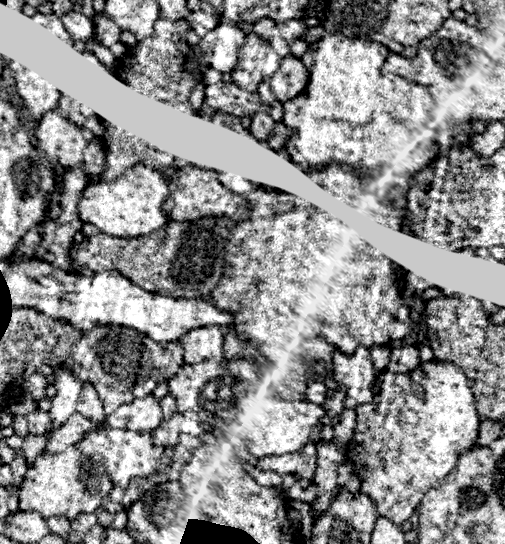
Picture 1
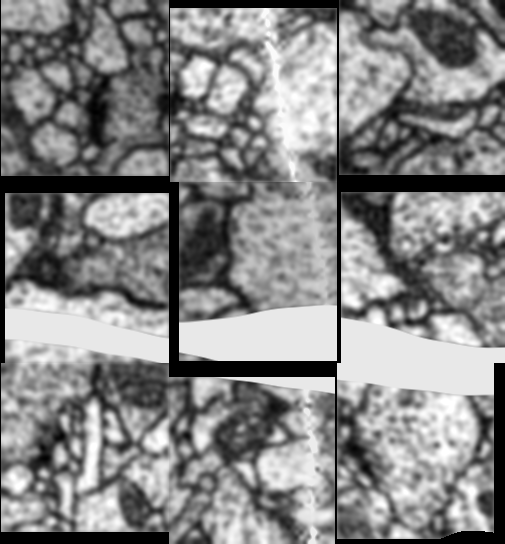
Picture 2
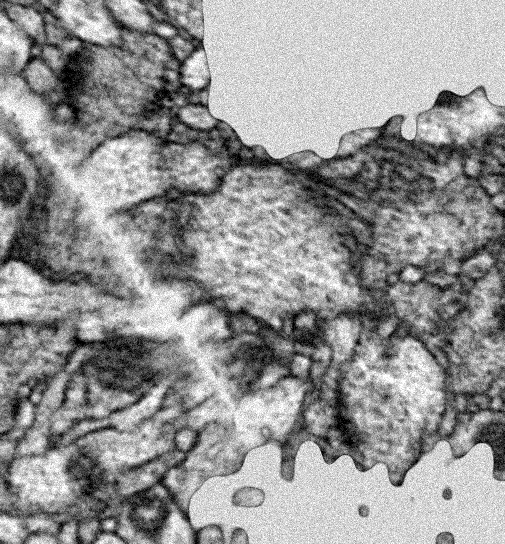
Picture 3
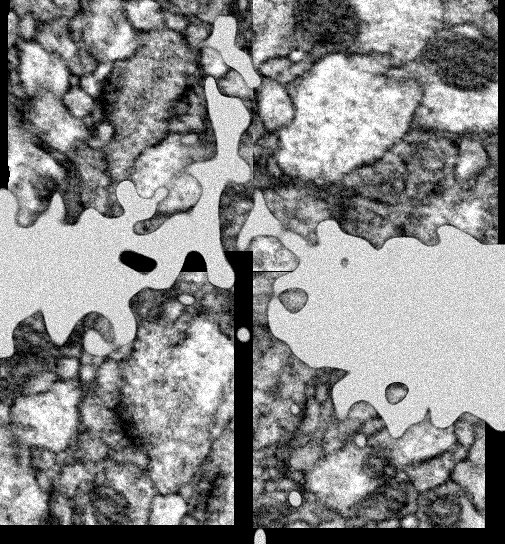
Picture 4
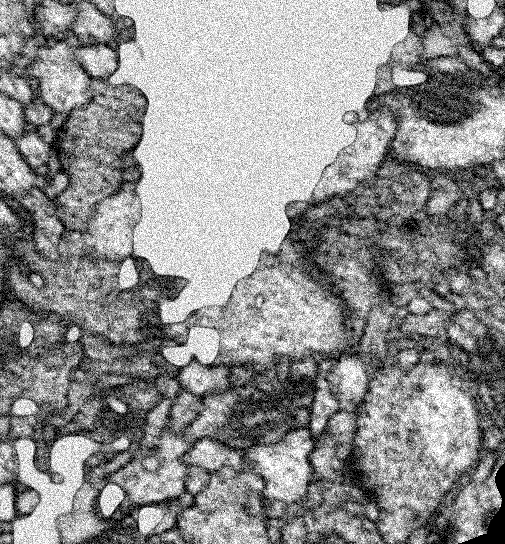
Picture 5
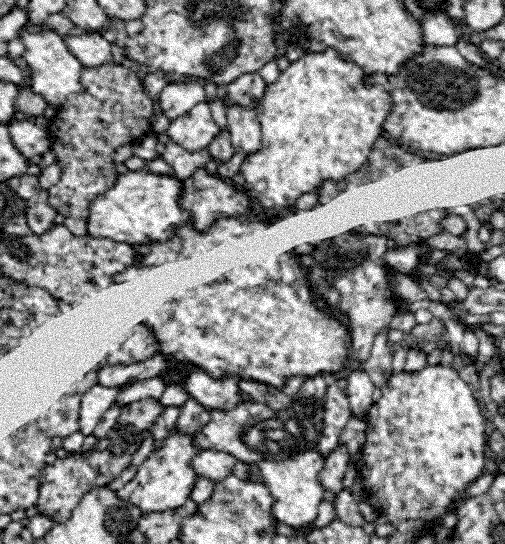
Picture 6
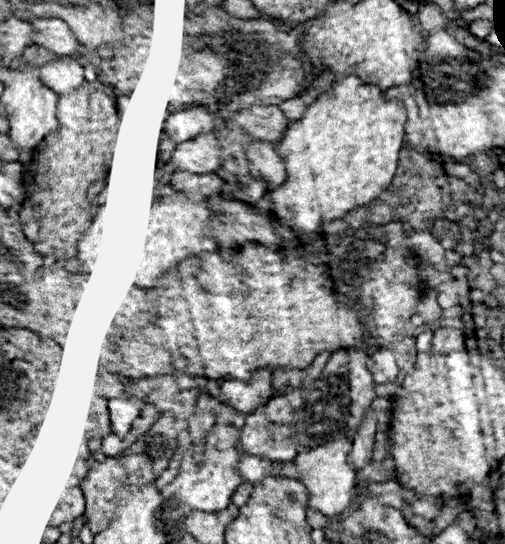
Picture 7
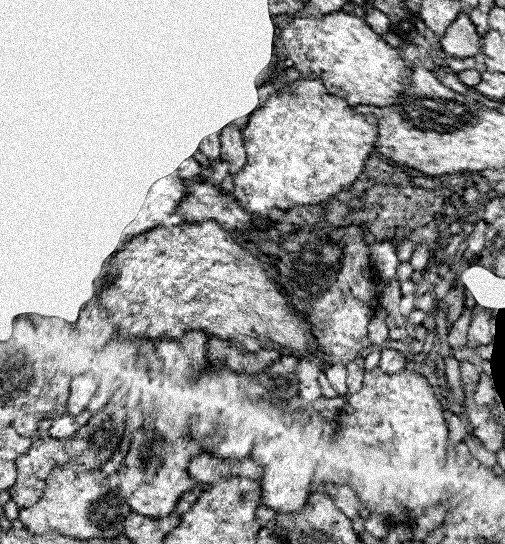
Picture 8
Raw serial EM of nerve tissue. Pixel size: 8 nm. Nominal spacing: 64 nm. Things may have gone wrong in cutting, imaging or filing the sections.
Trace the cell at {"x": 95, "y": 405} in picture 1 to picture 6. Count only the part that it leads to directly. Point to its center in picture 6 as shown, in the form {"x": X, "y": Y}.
{"x": 108, "y": 421}

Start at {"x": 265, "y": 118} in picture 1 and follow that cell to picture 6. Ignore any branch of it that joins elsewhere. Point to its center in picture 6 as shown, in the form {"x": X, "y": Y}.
{"x": 222, "y": 150}

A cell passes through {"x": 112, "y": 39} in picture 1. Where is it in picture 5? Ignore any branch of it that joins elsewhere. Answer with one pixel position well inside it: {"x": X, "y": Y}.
{"x": 37, "y": 112}

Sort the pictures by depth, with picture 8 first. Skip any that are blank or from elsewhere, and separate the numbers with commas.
8, 7, 6, 5, 4, 3, 2, 1

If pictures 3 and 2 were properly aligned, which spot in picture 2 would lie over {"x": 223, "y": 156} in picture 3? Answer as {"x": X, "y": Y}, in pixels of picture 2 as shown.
{"x": 240, "y": 167}

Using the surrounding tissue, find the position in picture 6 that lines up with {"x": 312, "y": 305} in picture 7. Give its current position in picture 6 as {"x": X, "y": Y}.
{"x": 287, "y": 318}

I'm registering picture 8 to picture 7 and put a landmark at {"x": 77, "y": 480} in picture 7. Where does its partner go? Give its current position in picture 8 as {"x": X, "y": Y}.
{"x": 14, "y": 455}

